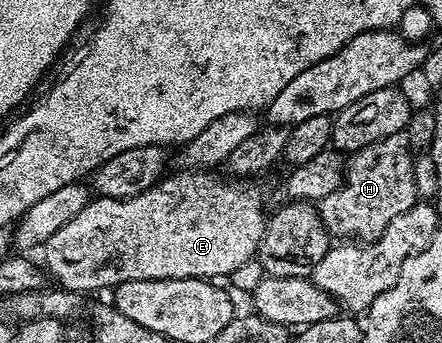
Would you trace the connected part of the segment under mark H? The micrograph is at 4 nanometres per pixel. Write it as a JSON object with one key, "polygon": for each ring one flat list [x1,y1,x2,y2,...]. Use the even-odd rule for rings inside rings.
{"polygon":[[400,141,376,142,348,159,345,180,329,198,319,202,321,221,326,231,341,240,375,240,403,212,416,206,419,199,413,179,412,157,405,155]]}

